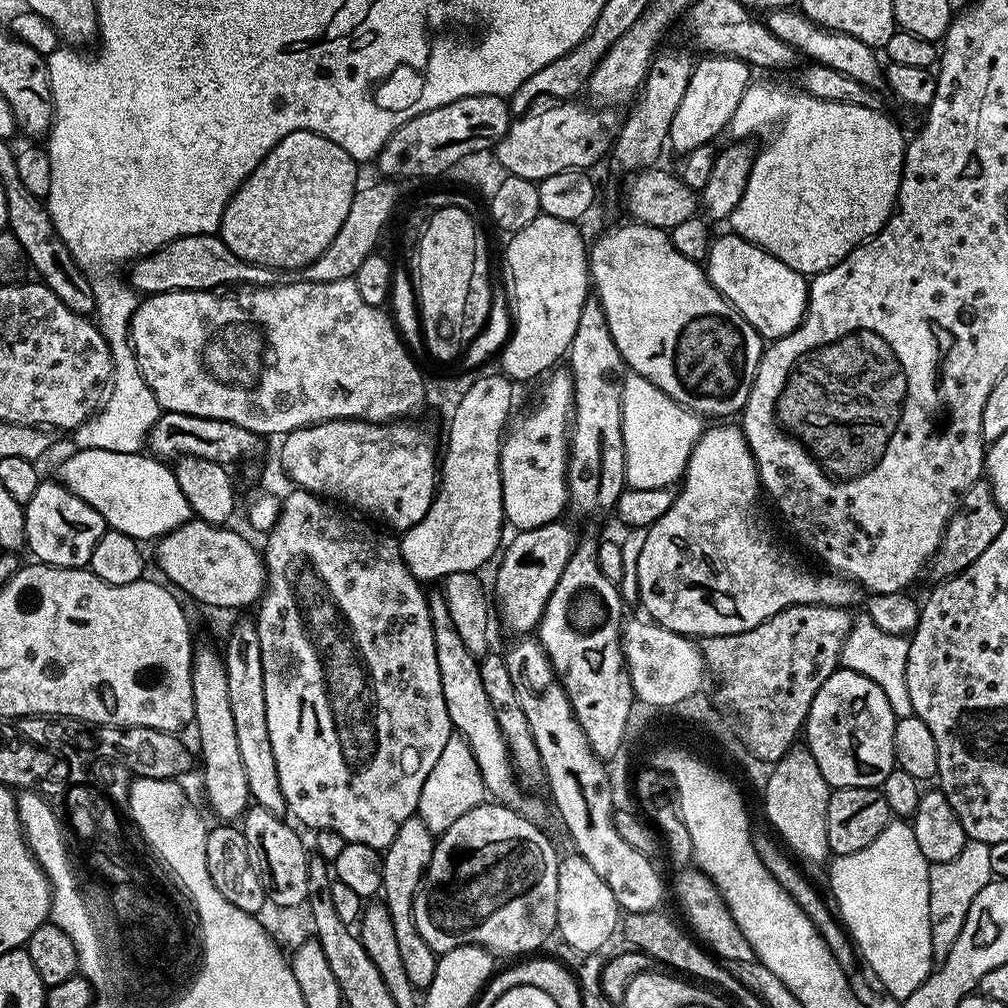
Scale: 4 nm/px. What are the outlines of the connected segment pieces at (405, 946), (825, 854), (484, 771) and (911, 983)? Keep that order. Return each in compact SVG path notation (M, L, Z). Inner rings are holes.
M417 814L406 818L402 826L398 826L398 834L394 834L394 842L382 852L382 903L390 914L390 922L394 922L394 938L398 942L398 954L402 958L402 966L406 969L406 978L410 978L413 988L426 990L430 982L434 982L434 970L438 953L429 946L426 938L418 934L418 926L414 922L414 902L416 891L424 880L424 873L430 866L430 858L436 849L437 837L422 822Z
M793 746L783 758L771 765L771 770L769 781L762 785L762 792L764 812L776 827L775 835L784 844L788 843L802 859L827 861L830 853L826 838L826 810L833 789L829 788L826 778L822 778L818 762L814 762L807 747Z
M443 593L429 595L428 609L431 614L431 626L434 630L435 653L438 659L439 678L442 680L442 694L446 701L446 710L450 715L453 729L467 740L471 746L475 760L478 762L479 773L482 774L485 791L499 803L514 809L528 820L543 821L546 810L542 803L536 802L528 795L514 777L508 743L505 742L497 719L494 718L493 707L486 696L482 685L480 663L477 657L463 645L454 622L450 619L449 607Z
M904 818L889 820L886 830L882 830L882 834L878 834L878 838L870 842L870 846L854 854L837 856L828 866L828 884L832 887L832 896L836 899L837 906L840 907L838 916L847 935L854 941L859 955L864 955L873 974L880 979L879 987L895 1000L903 1002L934 971L930 946L930 861L918 846L918 838L914 838L911 823Z

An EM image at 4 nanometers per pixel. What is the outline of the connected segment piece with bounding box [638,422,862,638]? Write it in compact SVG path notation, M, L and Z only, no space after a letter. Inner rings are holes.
M720 422L717 428L705 427L701 431L698 442L688 459L688 465L684 467L682 483L675 493L675 500L666 514L662 514L651 527L643 533L644 541L638 545L638 590L640 591L641 609L645 608L647 619L654 624L661 624L666 630L674 630L678 634L689 638L703 638L706 636L721 636L722 634L742 634L746 630L754 630L766 618L778 614L795 604L825 604L835 608L851 609L852 604L856 604L862 595L861 589L853 581L839 574L824 574L819 576L816 572L811 572L808 568L799 568L796 560L792 556L784 553L782 545L776 541L776 536L772 533L772 528L768 525L768 520L764 517L764 508L760 505L762 500L762 489L760 487L760 475L756 469L756 463L752 457L750 446L746 442L743 431L735 423Z

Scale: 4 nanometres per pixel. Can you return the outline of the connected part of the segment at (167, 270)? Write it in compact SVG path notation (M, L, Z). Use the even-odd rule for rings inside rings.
M219 235L183 236L163 244L149 256L139 257L131 265L132 273L126 276L127 283L137 293L154 292L197 292L203 288L220 290L225 286L238 284L275 284L278 272L262 264L251 264L234 254L220 239Z

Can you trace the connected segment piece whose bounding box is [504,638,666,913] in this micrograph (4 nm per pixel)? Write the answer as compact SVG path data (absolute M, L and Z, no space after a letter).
M520 638L504 661L522 702L522 714L530 722L538 758L542 758L544 784L549 788L556 810L568 830L577 855L586 859L598 876L610 887L616 904L625 912L652 912L661 907L666 886L649 857L619 837L612 813L615 811L614 786L607 776L605 761L596 756L575 717L559 677L552 668L546 650L536 638Z

